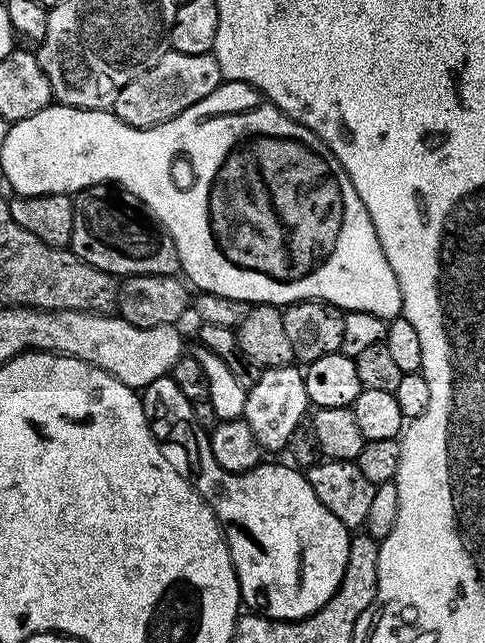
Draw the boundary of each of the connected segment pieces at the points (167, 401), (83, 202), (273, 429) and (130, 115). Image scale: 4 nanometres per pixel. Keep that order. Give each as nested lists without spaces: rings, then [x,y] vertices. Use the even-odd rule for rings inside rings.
[[[171,375],[154,378],[142,390],[144,413],[150,430],[162,450],[162,458],[186,478],[192,489],[212,508],[228,542],[228,553],[238,578],[240,598],[245,609],[272,620],[305,620],[314,614],[338,590],[348,561],[350,530],[322,502],[299,467],[261,462],[254,472],[227,472],[218,466],[210,451],[208,431],[194,414],[194,403],[188,400]]]
[[[111,182],[91,184],[83,192],[75,193],[72,205],[74,206],[74,234],[70,251],[78,258],[82,258],[82,262],[93,264],[103,272],[111,272],[117,278],[142,274],[174,276],[181,271],[178,246],[174,238],[166,230],[164,223],[133,192],[128,192]]]
[[[292,364],[265,368],[261,371],[258,382],[247,389],[247,393],[242,419],[250,426],[250,430],[254,430],[254,438],[258,438],[261,449],[265,453],[283,453],[288,447],[294,430],[298,430],[298,426],[305,423],[310,412],[303,371]]]
[[[169,50],[164,53],[162,58],[158,58],[155,66],[150,66],[150,70],[146,70],[146,74],[138,74],[138,78],[134,78],[134,82],[126,82],[126,86],[122,86],[122,90],[118,90],[118,98],[112,104],[111,111],[122,122],[126,122],[130,126],[153,128],[159,124],[170,122],[170,118],[182,114],[182,110],[202,102],[202,98],[214,94],[214,90],[220,87],[221,83],[220,67],[215,55],[182,54]]]

